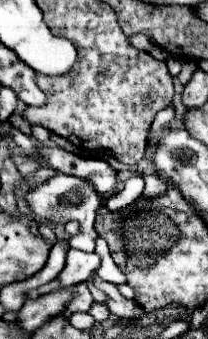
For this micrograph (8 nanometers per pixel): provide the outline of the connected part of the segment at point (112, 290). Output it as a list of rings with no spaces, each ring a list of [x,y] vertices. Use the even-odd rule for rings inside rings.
[[[92,273],[90,279],[94,281],[94,287],[98,287],[108,297],[106,305],[108,305],[110,313],[114,313],[118,317],[126,317],[126,319],[136,319],[136,313],[134,313],[136,303],[134,301],[126,301],[114,283],[108,283],[108,281],[100,279],[100,277],[96,277],[96,273]]]

